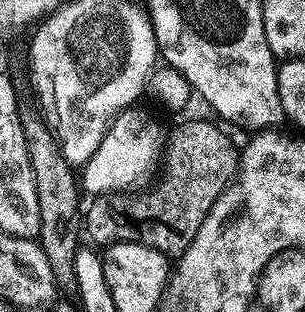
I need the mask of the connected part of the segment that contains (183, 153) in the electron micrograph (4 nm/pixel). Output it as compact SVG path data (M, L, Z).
M190 121L187 125L179 127L175 133L171 134L168 145L168 154L164 159L164 169L166 165L166 178L162 181L159 189L154 189L151 193L146 193L143 197L134 197L138 195L98 195L93 198L94 201L90 205L90 210L86 213L86 233L85 236L92 240L98 237L94 242L95 246L105 247L110 245L110 233L114 233L114 237L122 237L122 225L110 225L110 213L114 213L114 221L118 221L118 213L122 213L122 217L128 217L132 224L136 226L148 227L148 225L170 225L174 221L174 201L178 205L182 205L182 218L179 219L178 225L181 236L189 239L198 232L198 226L204 223L204 219L208 215L208 211L216 203L216 199L220 199L220 195L231 185L226 181L214 181L214 177L210 177L210 181L198 181L198 177L194 177L194 169L198 169L198 165L202 165L202 169L230 169L230 173L238 176L240 168L240 149L230 142L230 137L222 129L217 129L210 121Z

